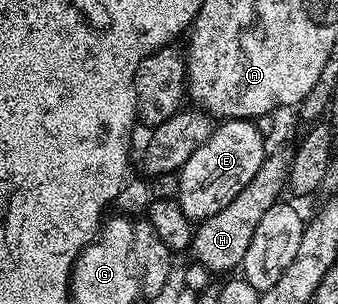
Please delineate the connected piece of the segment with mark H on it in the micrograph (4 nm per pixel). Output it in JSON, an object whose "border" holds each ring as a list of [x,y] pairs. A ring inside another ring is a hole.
{"border":[[[265,156],[262,167],[258,167],[258,175],[254,175],[254,179],[250,179],[250,183],[246,183],[246,187],[218,211],[218,215],[210,215],[195,226],[190,246],[191,260],[195,264],[206,267],[213,275],[231,274],[243,266],[246,247],[250,247],[250,239],[254,239],[254,231],[258,231],[258,222],[281,200],[280,192],[285,192],[288,162],[287,156]]]}

